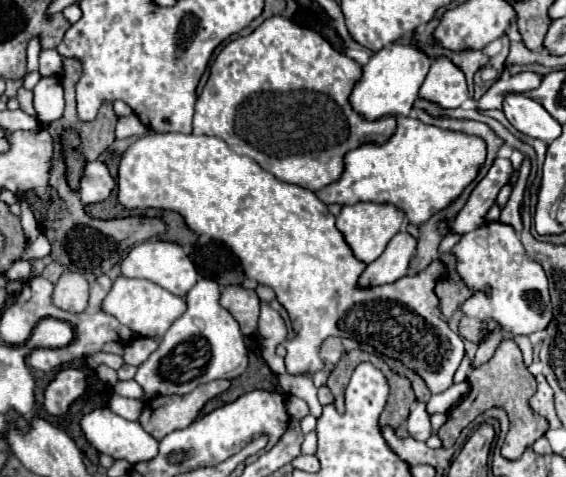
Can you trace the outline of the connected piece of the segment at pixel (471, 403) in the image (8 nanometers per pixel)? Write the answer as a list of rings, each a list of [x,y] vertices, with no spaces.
[[[504,340],[498,346],[496,354],[494,354],[494,358],[490,362],[482,364],[480,368],[474,368],[468,374],[468,382],[470,382],[468,408],[456,408],[456,410],[452,410],[448,414],[446,424],[436,432],[438,438],[442,440],[444,448],[454,446],[454,440],[460,436],[460,430],[464,430],[480,412],[484,412],[488,408],[494,408],[494,406],[504,408],[508,412],[508,416],[510,416],[510,430],[508,430],[508,436],[506,436],[504,448],[502,448],[502,456],[508,458],[508,460],[518,460],[518,456],[528,446],[532,446],[548,430],[546,418],[542,418],[540,414],[536,414],[530,408],[530,404],[528,404],[528,400],[532,398],[532,394],[536,392],[536,380],[528,372],[528,368],[524,366],[522,352],[520,352],[520,348],[512,340]]]

